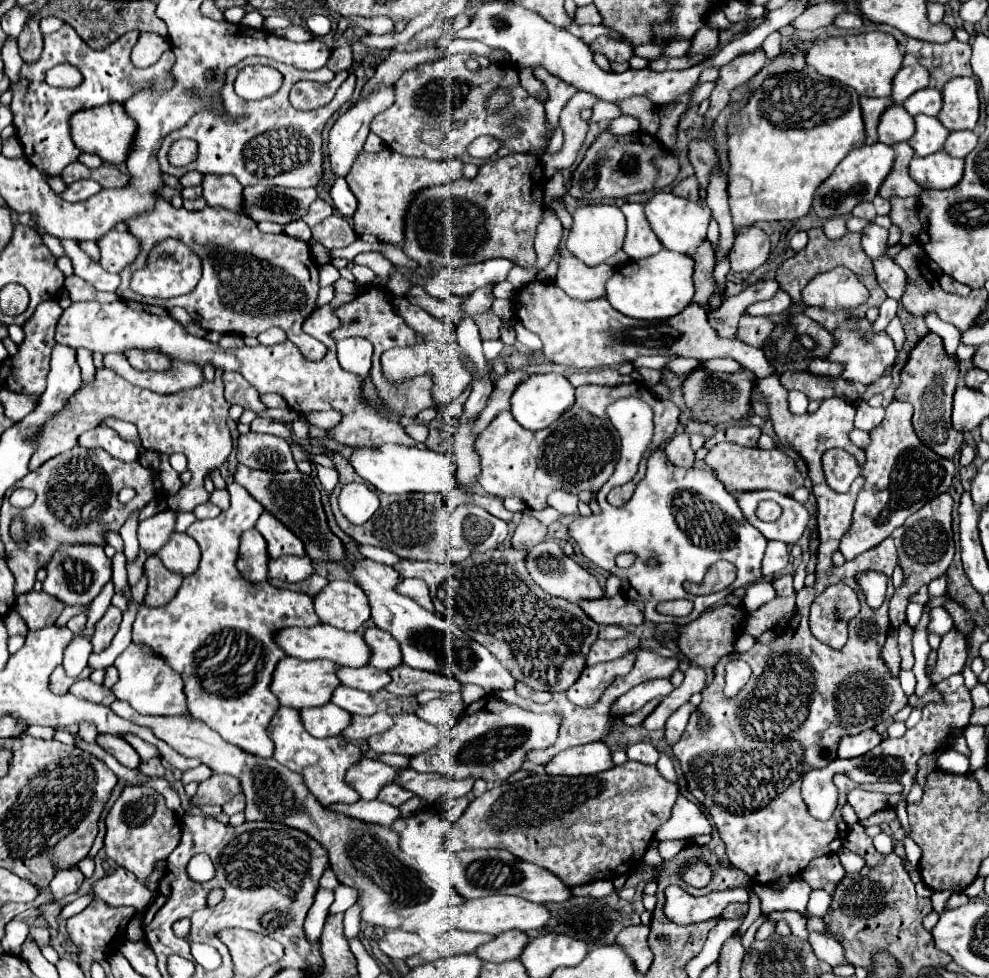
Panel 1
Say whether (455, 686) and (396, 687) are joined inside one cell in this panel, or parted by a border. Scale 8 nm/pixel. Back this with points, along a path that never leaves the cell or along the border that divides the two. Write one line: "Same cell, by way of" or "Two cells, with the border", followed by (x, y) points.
Same cell, by way of (425, 683)

